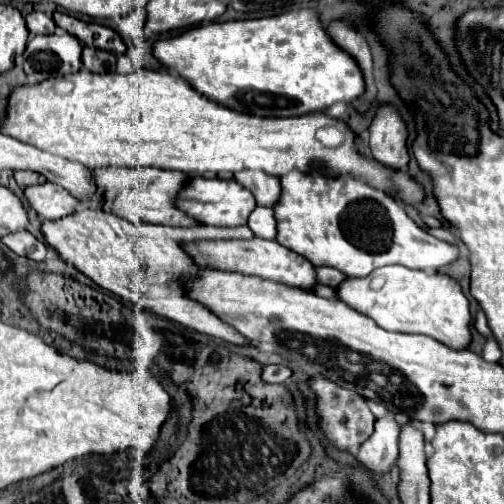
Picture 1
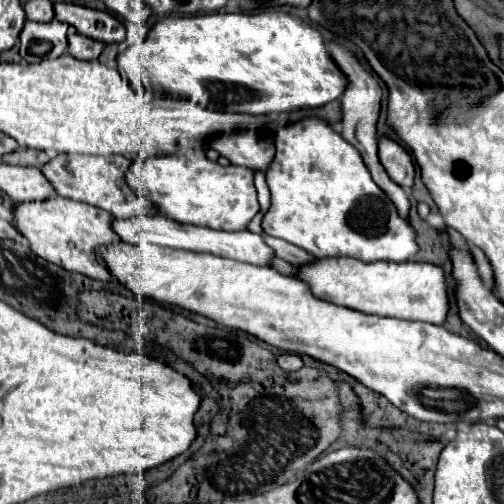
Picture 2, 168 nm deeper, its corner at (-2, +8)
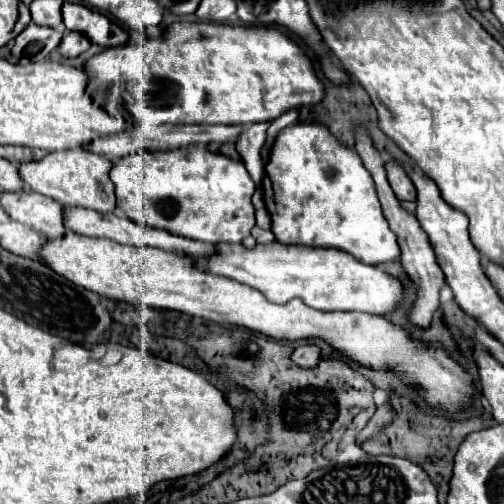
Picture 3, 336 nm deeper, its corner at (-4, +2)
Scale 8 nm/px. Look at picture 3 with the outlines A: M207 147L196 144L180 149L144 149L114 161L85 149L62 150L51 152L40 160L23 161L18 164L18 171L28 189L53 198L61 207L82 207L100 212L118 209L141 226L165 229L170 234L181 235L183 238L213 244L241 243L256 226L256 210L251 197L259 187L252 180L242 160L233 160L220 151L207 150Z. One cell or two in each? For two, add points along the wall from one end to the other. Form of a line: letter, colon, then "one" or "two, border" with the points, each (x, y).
A: two, border (113, 161), (109, 176), (113, 185), (116, 208)

